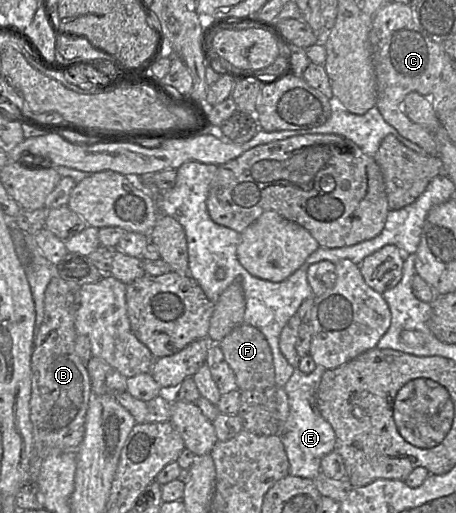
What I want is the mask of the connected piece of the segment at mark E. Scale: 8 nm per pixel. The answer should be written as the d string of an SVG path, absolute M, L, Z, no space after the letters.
M316 366L314 371L305 374L294 369L284 386L289 400L289 415L282 425L280 437L289 461L289 475L292 476L314 479L321 473L322 458L335 451L335 433L317 405L317 389L325 370Z

